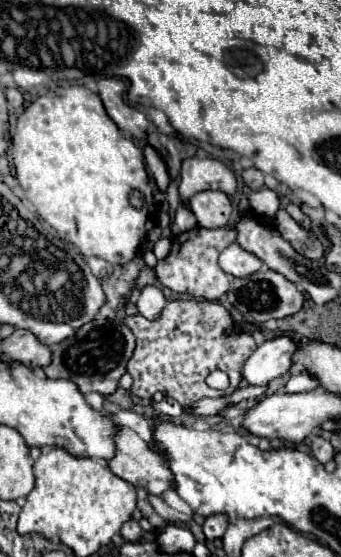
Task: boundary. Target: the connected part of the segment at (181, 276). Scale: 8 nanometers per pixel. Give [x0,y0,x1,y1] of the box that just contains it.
[156,228,236,300]

